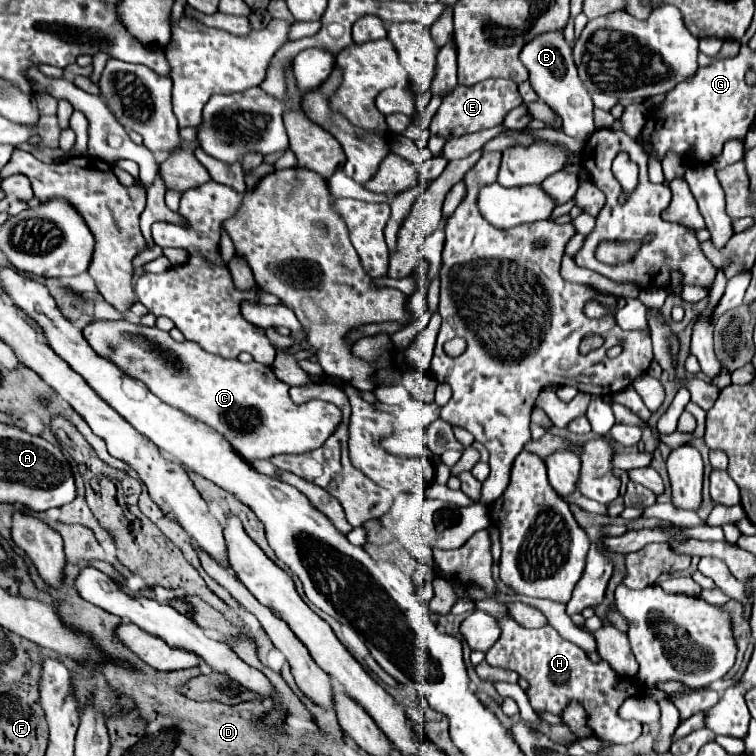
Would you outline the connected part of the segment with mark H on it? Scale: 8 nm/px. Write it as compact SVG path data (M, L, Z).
M478 601L478 609L490 613L498 621L498 627L502 631L498 641L486 651L486 661L494 667L512 669L528 681L526 697L534 711L548 711L558 715L566 709L568 703L578 701L588 713L586 725L594 731L598 739L608 743L632 743L642 733L642 725L638 721L622 721L616 715L620 703L628 697L638 695L642 687L614 673L614 669L610 669L606 661L592 663L580 647L562 639L558 631L550 625L526 629L516 623L508 615L506 605L498 601Z

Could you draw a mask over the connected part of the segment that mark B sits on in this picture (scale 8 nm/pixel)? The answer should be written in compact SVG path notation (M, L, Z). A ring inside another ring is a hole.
M548 31L548 33L540 33L538 37L534 37L530 43L526 43L520 51L520 61L524 63L524 67L528 69L528 81L534 87L534 91L538 93L538 97L550 107L554 109L562 121L564 127L562 131L578 141L586 141L590 137L590 133L594 133L594 121L592 121L592 99L586 91L586 87L582 85L578 73L576 73L576 65L572 59L572 49L566 43L562 31Z

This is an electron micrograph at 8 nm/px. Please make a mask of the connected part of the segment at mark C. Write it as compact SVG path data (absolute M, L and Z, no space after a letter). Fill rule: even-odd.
M92 319L82 329L82 333L98 355L112 361L126 375L144 381L148 385L148 389L152 389L152 393L158 395L164 403L188 413L196 421L202 421L208 427L212 427L214 431L222 433L226 437L226 441L234 447L234 451L246 461L270 459L272 455L278 455L278 453L300 455L300 453L314 451L324 445L324 441L334 433L334 429L340 423L342 413L332 403L314 401L314 409L298 407L288 395L290 385L280 381L274 375L270 365L262 365L256 361L240 363L238 359L222 359L214 353L204 351L194 341L178 343L170 337L168 331L160 331L156 327L146 327L146 325L134 325L126 319L118 319L118 321Z

